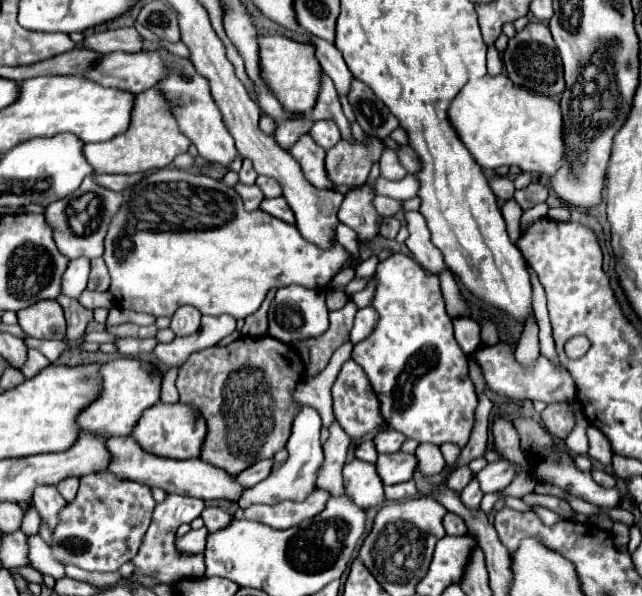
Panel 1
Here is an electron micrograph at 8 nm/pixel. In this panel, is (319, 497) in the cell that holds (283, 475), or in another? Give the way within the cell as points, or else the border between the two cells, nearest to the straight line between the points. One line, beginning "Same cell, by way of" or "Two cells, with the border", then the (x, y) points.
Two cells, with the border (240, 508), (243, 510), (254, 504), (274, 505), (284, 500), (302, 501), (316, 487)

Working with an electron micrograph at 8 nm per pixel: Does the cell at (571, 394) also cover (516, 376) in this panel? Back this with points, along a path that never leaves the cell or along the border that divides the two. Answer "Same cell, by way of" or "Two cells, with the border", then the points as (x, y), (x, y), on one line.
Same cell, by way of (567, 381)

